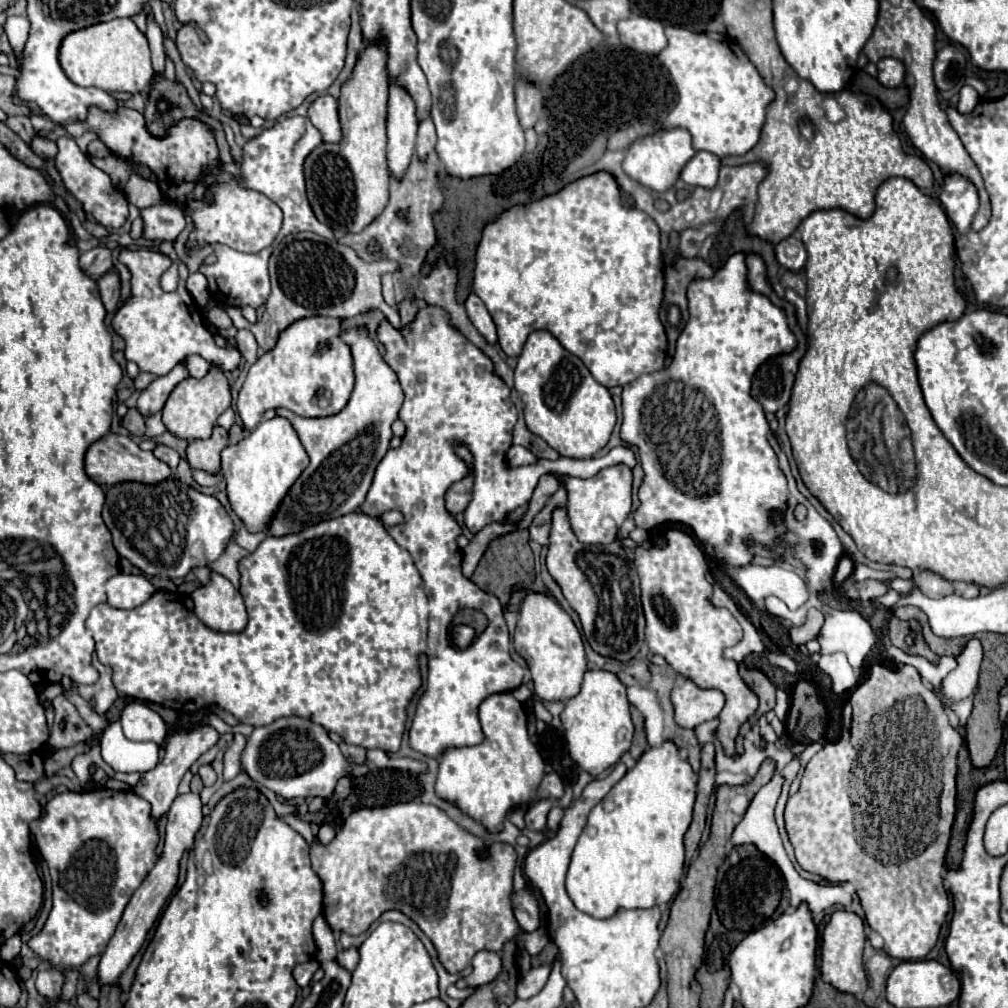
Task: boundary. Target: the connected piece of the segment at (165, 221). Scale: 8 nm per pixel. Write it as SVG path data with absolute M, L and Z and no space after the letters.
M161 201L153 207L143 209L145 237L159 241L175 241L175 237L185 229L185 211L173 201Z

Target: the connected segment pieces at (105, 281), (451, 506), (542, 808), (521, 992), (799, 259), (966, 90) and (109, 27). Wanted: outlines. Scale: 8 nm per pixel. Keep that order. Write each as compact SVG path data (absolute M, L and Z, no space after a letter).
M107 271L105 275L99 277L97 285L99 285L101 299L103 299L103 305L105 305L107 313L113 313L115 307L117 307L117 301L119 301L119 293L121 293L119 273L117 271Z
M471 477L463 479L463 481L457 481L453 483L447 491L445 491L445 507L451 515L457 515L457 513L463 513L465 507L469 505L471 501Z
M539 801L535 803L533 807L529 807L527 815L525 815L525 823L527 823L527 829L531 831L545 831L545 821L547 821L547 813L551 811L553 803L551 801Z
M541 965L541 967L529 969L517 985L517 997L519 999L531 999L533 995L537 995L545 987L547 977L551 973L551 967L553 965Z
M791 235L789 239L783 239L779 245L775 245L775 255L777 255L777 261L793 273L799 273L807 261L805 245L795 235Z
M963 87L961 89L961 93L959 93L959 105L957 105L957 111L959 113L971 113L973 109L975 109L975 105L979 103L979 95L977 95L977 91L973 89L973 87Z
M113 19L67 35L59 51L59 61L75 85L99 87L107 93L145 93L153 79L147 37L131 19Z

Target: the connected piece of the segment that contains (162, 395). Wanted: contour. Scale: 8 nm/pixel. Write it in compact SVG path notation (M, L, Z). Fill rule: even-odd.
M185 361L177 363L167 375L157 377L145 391L141 391L137 399L137 409L141 411L141 415L153 415L161 411L169 393L175 389L175 385L179 385L187 377L189 377L189 371L187 371Z

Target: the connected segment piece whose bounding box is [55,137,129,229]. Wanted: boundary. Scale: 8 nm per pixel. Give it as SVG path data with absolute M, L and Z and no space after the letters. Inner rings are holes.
M61 137L57 141L57 147L59 147L59 153L55 157L55 167L57 167L57 171L59 171L59 175L61 175L63 183L65 183L65 187L83 203L85 213L87 215L93 215L93 219L97 223L105 225L107 229L121 227L125 223L125 219L127 219L127 213L129 213L127 199L125 199L123 191L117 191L109 183L109 177L101 169L93 167L87 161L85 153L81 153L81 149L77 147L77 143L71 137Z

